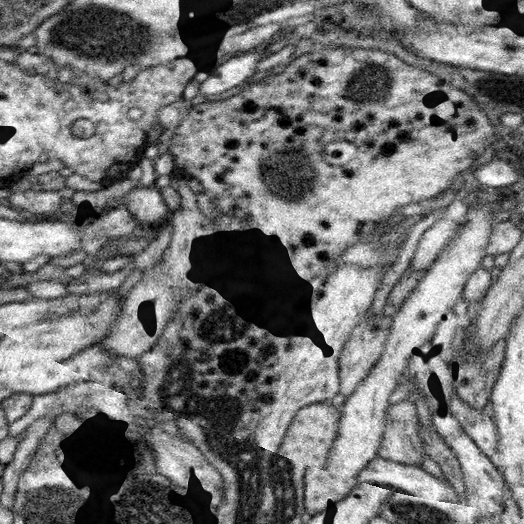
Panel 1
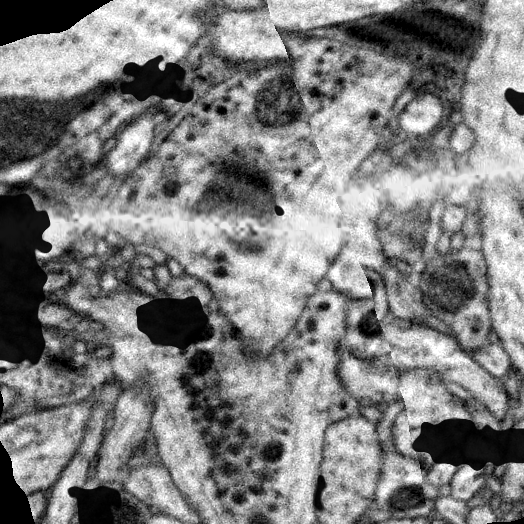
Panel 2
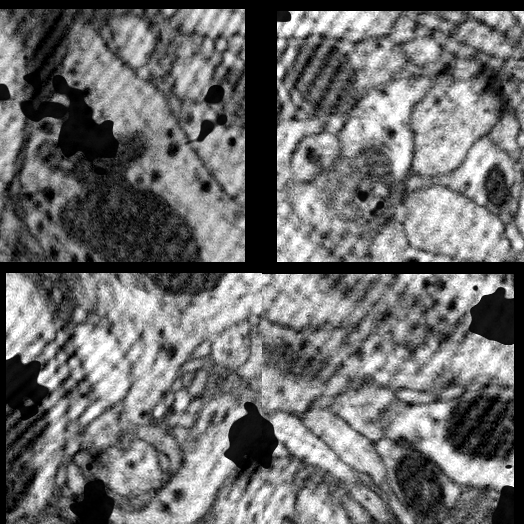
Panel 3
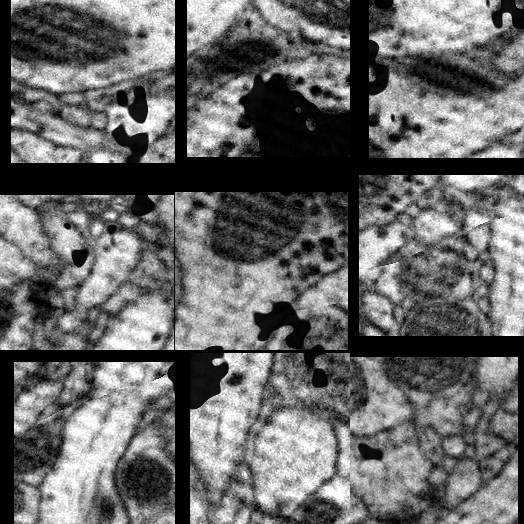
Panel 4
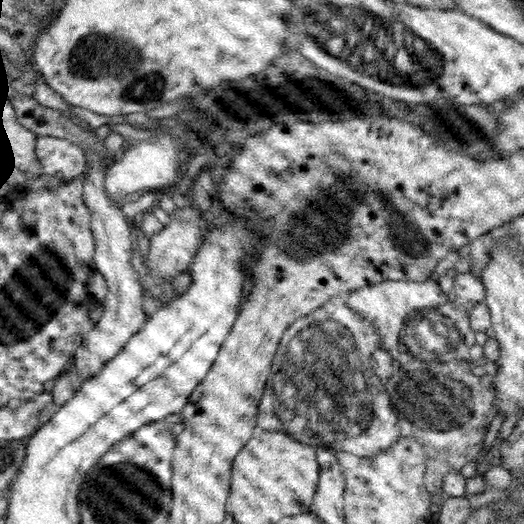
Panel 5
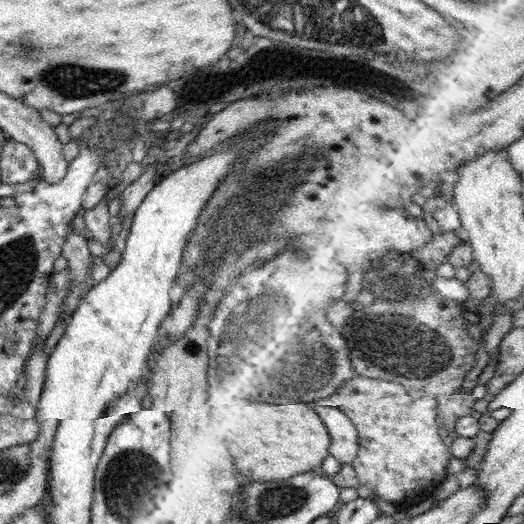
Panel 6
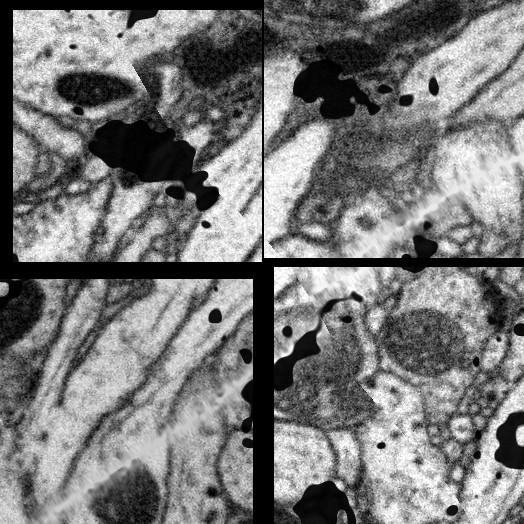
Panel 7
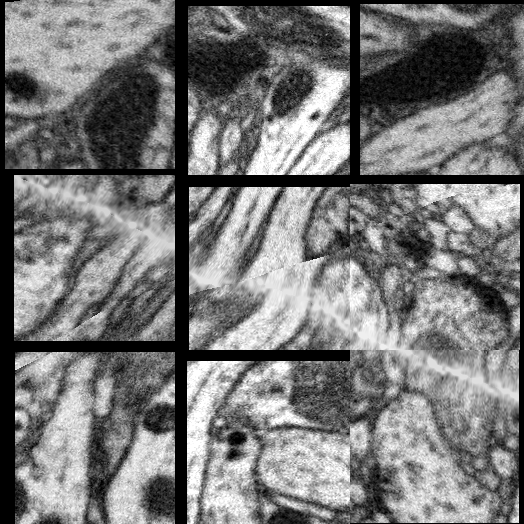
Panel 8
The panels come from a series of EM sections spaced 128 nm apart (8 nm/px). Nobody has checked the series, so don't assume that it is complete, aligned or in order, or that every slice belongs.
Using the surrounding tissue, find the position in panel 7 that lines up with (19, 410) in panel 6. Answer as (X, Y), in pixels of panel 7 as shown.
(19, 432)

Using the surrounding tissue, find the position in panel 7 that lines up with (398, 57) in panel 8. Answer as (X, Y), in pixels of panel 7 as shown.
(384, 6)

